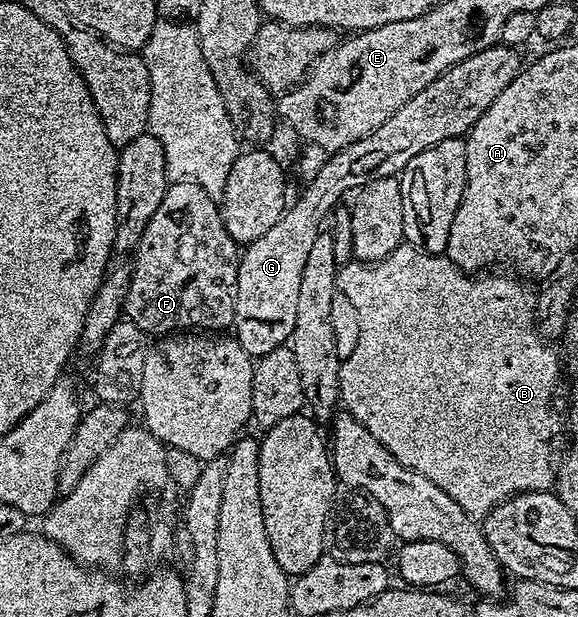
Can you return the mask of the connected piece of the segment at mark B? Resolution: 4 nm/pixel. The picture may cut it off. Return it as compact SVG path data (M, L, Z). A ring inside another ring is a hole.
M401 245L397 249L393 249L393 253L389 253L389 257L385 257L380 263L352 261L342 264L335 278L335 286L338 294L349 297L353 309L357 309L357 326L360 330L357 333L357 349L353 349L353 353L349 353L349 357L342 360L339 365L339 397L342 406L345 408L346 414L352 415L358 423L365 425L365 429L369 429L369 433L373 433L373 437L377 437L377 441L381 441L381 445L385 445L385 449L389 449L389 453L393 453L393 457L402 467L408 467L421 473L421 477L429 477L429 481L433 481L433 485L437 485L437 489L449 493L449 497L453 497L453 501L457 501L457 505L461 505L461 509L465 509L465 513L469 513L477 521L482 520L483 516L489 514L504 499L510 499L512 495L517 495L520 491L552 490L557 467L553 459L551 463L551 446L554 445L555 438L559 435L559 415L555 412L555 407L551 402L555 399L555 386L559 383L559 371L561 375L561 355L547 350L545 347L540 347L540 343L536 341L532 331L527 331L527 311L523 311L523 299L515 299L515 303L511 303L511 283L506 282L501 273L499 273L499 287L495 287L495 273L483 273L478 277L472 277L470 274L460 271L457 264L450 263L446 254L427 255L424 251L418 251L410 245Z

